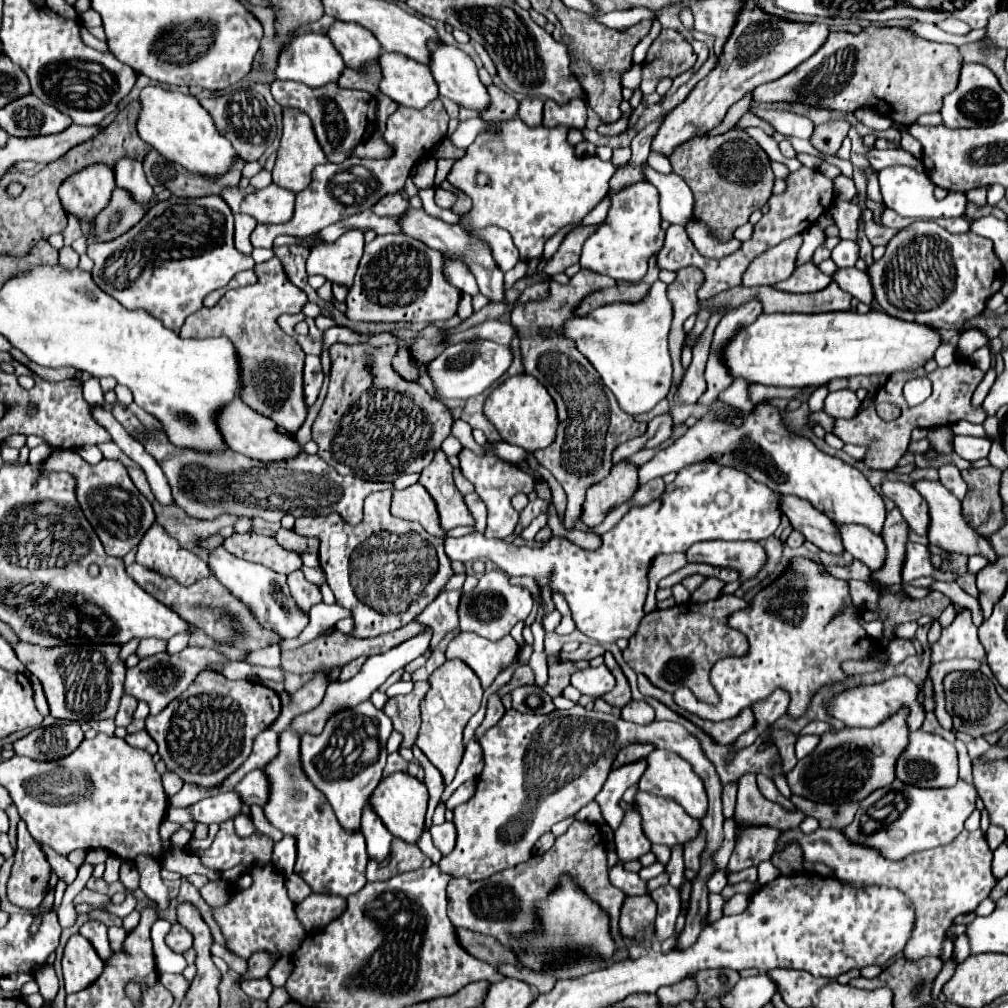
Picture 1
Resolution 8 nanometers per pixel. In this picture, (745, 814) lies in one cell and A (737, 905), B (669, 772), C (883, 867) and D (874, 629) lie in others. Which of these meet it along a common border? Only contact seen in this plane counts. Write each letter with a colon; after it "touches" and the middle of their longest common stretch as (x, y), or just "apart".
A: apart
B: apart
C: touches (790, 829)
D: apart

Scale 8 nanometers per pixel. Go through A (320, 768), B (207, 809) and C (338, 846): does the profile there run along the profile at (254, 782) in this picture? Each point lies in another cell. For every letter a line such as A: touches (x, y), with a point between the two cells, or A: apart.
A: apart
B: touches (239, 796)
C: touches (269, 786)

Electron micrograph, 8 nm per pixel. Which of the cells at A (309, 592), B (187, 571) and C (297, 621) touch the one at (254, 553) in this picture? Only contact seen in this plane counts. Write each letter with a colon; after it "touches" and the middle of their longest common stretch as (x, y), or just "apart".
A: touches (292, 571)
B: apart
C: touches (252, 561)

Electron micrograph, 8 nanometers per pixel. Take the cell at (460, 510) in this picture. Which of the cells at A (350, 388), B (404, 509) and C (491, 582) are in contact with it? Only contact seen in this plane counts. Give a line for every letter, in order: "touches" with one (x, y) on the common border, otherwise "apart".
A: touches (431, 462)
B: touches (435, 505)
C: apart

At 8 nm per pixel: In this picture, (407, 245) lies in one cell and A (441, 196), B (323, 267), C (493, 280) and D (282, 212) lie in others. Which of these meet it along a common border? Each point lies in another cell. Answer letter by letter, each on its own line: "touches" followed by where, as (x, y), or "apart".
A: apart
B: touches (357, 267)
C: touches (424, 243)
D: apart

